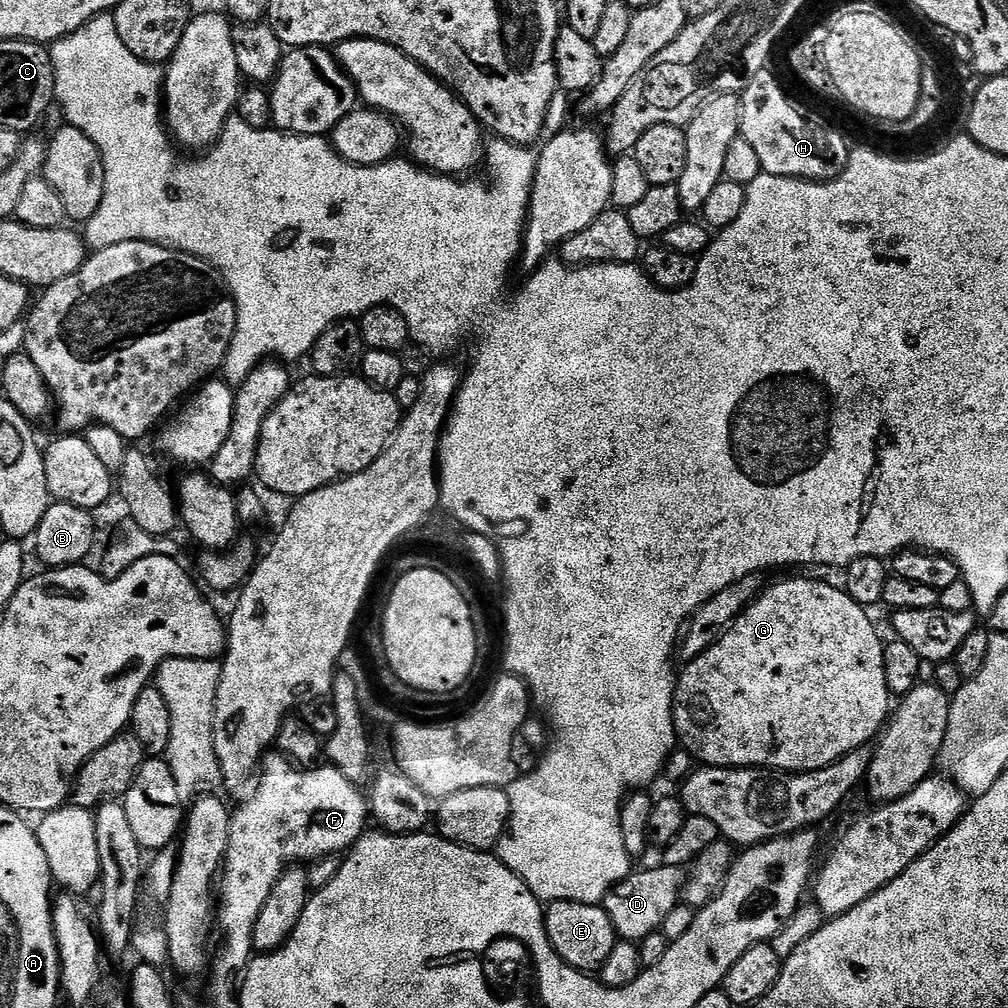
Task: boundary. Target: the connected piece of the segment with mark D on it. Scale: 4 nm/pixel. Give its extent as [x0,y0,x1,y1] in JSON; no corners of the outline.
[602,866,685,942]

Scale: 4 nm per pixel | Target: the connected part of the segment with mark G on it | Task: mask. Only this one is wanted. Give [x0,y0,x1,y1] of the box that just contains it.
[672,576,890,774]

